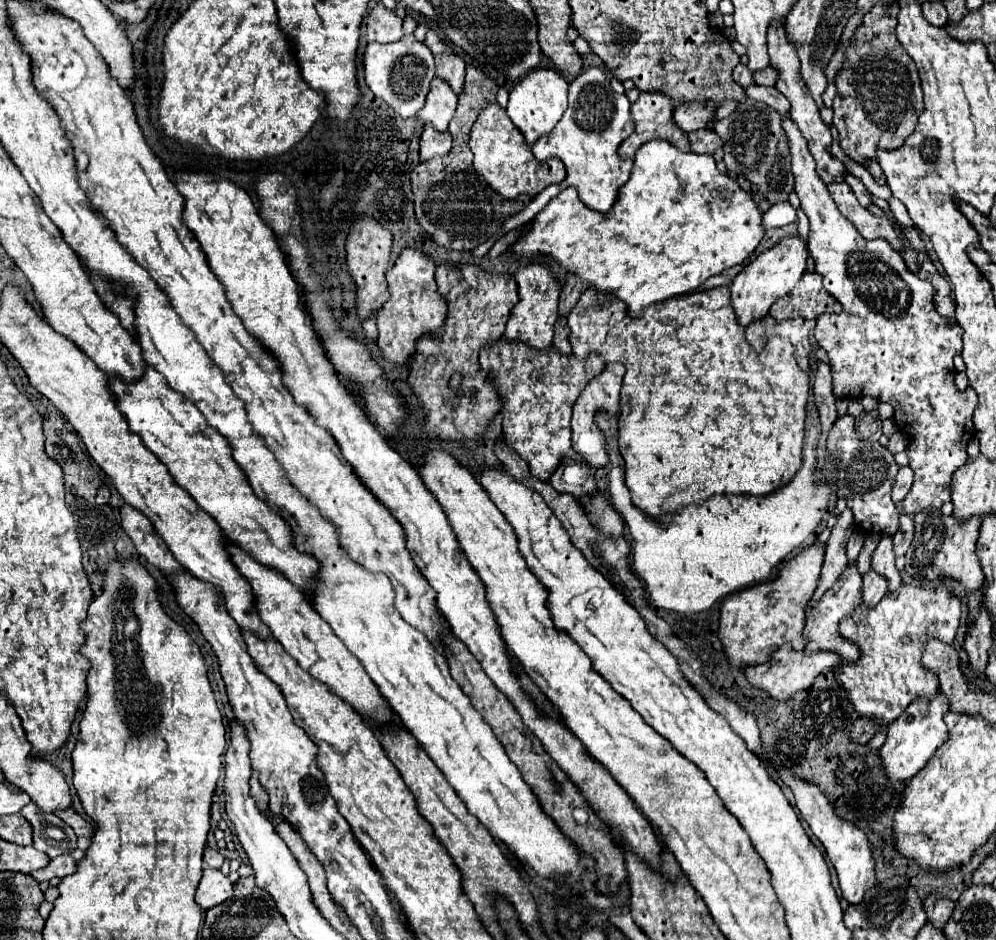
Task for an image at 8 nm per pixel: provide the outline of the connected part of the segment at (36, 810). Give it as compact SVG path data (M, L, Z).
M28 802L20 814L30 822L34 832L32 846L50 858L56 858L60 854L68 854L76 848L76 834L74 830L62 822L56 814L48 814L40 810L40 806L34 806L34 802Z

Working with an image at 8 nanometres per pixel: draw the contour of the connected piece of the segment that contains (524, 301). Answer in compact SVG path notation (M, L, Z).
M530 264L526 268L520 268L516 274L516 284L518 284L518 294L520 294L520 302L512 308L512 314L506 322L506 330L502 334L504 340L508 342L524 342L530 348L550 348L552 346L552 336L554 336L554 322L558 318L556 310L558 310L558 294L560 294L560 286L554 280L554 276L540 264Z

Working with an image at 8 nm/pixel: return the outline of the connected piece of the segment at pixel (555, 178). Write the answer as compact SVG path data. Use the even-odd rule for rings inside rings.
M490 104L478 114L478 120L472 126L470 132L470 150L474 152L474 168L484 180L500 194L502 198L514 200L522 194L536 196L550 184L560 184L566 178L566 168L560 160L552 158L548 162L538 162L530 150L530 146L524 142L524 136L512 126L512 120L506 116L504 110L498 108L498 104Z

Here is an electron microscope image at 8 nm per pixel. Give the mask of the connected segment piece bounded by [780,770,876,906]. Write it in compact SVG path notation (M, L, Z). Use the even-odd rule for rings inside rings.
M780 770L780 778L794 790L796 796L796 806L802 814L802 818L808 822L810 830L814 832L814 836L824 844L826 854L830 858L830 862L836 868L838 874L838 882L842 888L842 896L850 902L850 904L860 904L864 894L874 886L876 878L874 878L874 860L872 860L872 852L870 852L870 842L866 838L866 834L862 830L858 830L856 826L840 820L834 810L832 804L824 798L824 794L818 790L818 786L812 786L804 780L794 778L794 774L790 770Z

